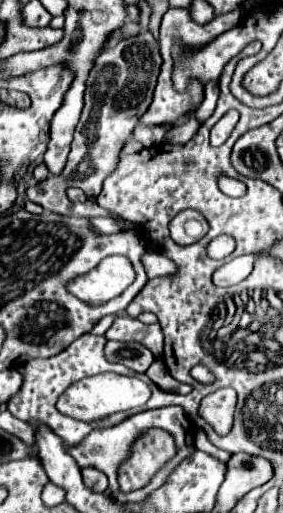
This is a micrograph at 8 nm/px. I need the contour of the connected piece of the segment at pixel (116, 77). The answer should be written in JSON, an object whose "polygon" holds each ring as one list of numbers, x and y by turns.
{"polygon":[[150,31,138,33,134,37,126,37,116,45,106,47,96,57,96,63,88,73,88,87,84,91,84,111,74,131,68,163,64,165,64,171,60,175,50,173,44,181,30,185,26,189,28,201,38,203,48,211,66,215,68,213,66,189,78,187,88,195,88,199,92,201,96,199,102,181,110,175,110,171,114,171,118,163,124,141,132,135,132,129,138,125,138,117,148,109,152,101,160,65,162,65,160,45]]}

